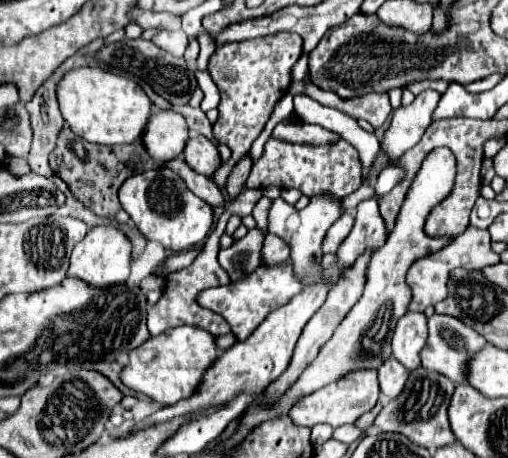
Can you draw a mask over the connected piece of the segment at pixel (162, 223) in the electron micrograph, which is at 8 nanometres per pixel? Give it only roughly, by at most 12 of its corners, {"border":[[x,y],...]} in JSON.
{"border":[[170,168],[130,176],[120,204],[172,252],[204,242],[212,208]]}

